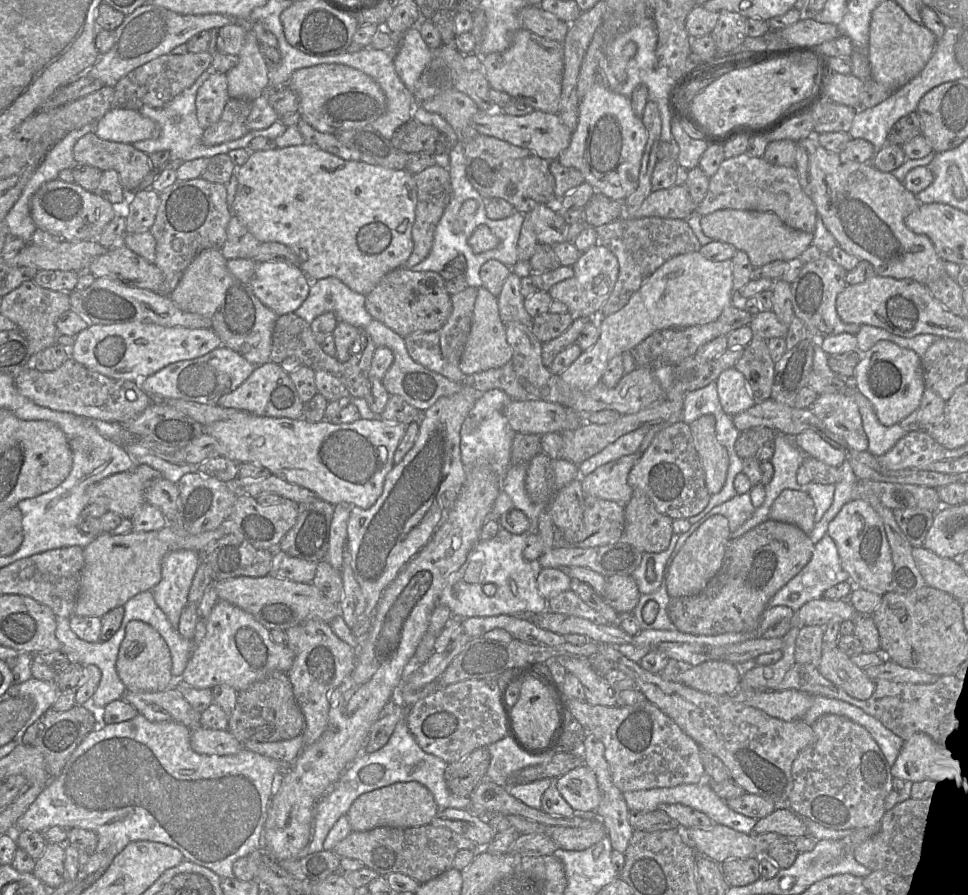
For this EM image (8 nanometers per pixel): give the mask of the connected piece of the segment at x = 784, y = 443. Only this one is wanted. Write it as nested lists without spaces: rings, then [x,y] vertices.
[[[777,434],[772,445],[774,454],[770,462],[774,467],[774,474],[771,481],[764,486],[764,502],[755,509],[746,522],[731,533],[731,539],[739,538],[767,521],[772,503],[784,489],[805,491],[804,487],[797,482],[797,471],[803,464],[806,455],[796,445],[795,436]]]

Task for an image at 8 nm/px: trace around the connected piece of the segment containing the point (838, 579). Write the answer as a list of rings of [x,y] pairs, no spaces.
[[[826,533],[815,543],[812,558],[808,564],[769,600],[768,607],[787,606],[793,612],[796,612],[805,603],[823,598],[823,593],[827,589],[849,580],[849,574],[841,567],[836,544],[829,534]]]

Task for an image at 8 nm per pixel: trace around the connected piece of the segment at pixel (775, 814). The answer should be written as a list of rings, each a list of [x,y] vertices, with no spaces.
[[[777,807],[771,814],[757,820],[751,835],[777,833],[786,838],[808,835],[804,823],[806,817],[797,815],[787,807]]]

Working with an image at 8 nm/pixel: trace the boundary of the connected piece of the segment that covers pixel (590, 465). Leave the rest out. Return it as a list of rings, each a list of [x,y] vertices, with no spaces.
[[[643,425],[621,436],[615,442],[607,445],[601,452],[579,464],[579,478],[587,476],[604,464],[617,460],[623,456],[637,453],[645,435],[652,426],[653,425]]]

